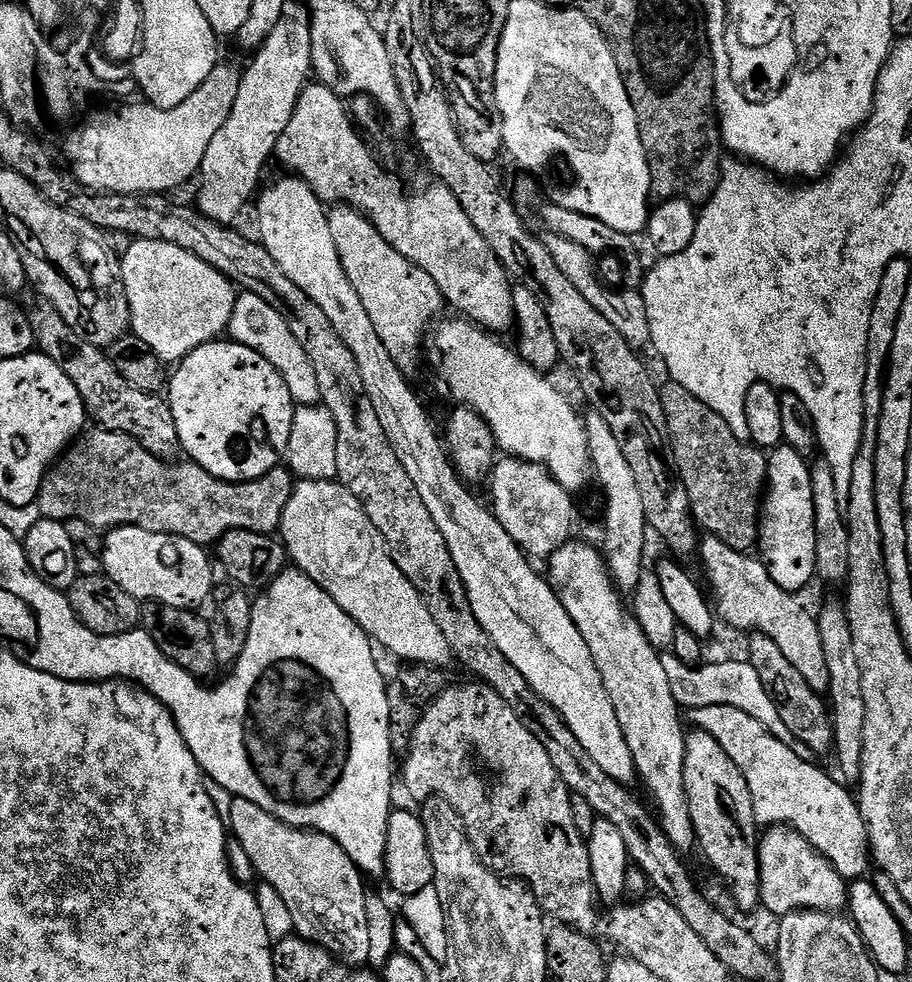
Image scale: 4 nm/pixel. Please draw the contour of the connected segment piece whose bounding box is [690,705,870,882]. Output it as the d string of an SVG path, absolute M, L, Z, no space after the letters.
M702 706L691 709L690 716L697 729L710 734L730 754L734 766L742 770L746 778L746 786L750 790L750 798L754 806L754 818L760 826L783 826L792 828L810 846L814 846L825 856L838 870L838 874L844 877L845 881L851 882L867 877L868 860L870 864L870 845L868 843L868 827L860 813L860 806L855 795L847 792L845 785L835 775L827 776L819 763L804 762L791 750L790 746L780 742L761 722L755 720L750 714L743 713L740 709L732 706Z

